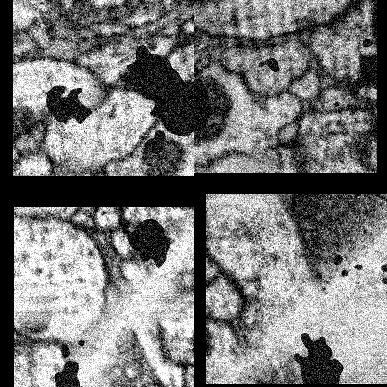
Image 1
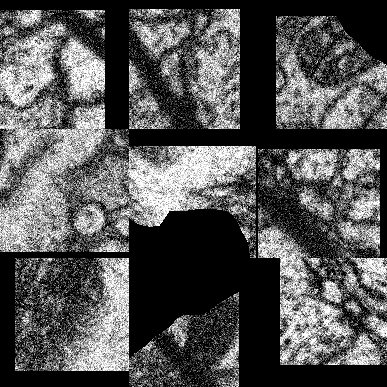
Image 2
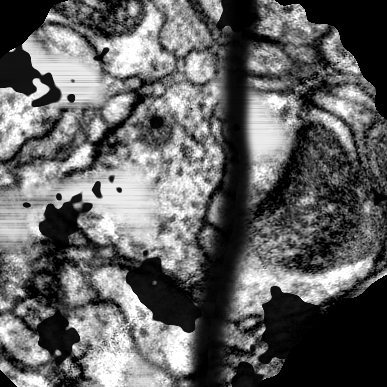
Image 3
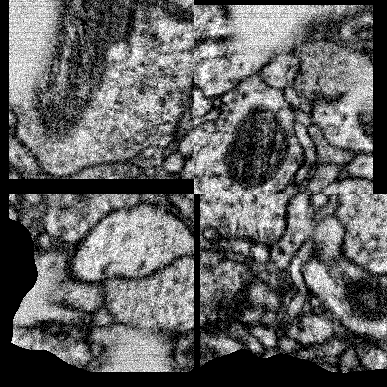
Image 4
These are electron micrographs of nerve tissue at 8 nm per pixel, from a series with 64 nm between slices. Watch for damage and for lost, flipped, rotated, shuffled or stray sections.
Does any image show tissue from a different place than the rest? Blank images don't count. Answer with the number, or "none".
none

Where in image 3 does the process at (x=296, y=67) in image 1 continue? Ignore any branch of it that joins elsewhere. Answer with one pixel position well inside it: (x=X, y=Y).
(x=182, y=28)

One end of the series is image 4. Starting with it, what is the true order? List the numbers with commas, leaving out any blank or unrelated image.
4, 3, 2, 1

